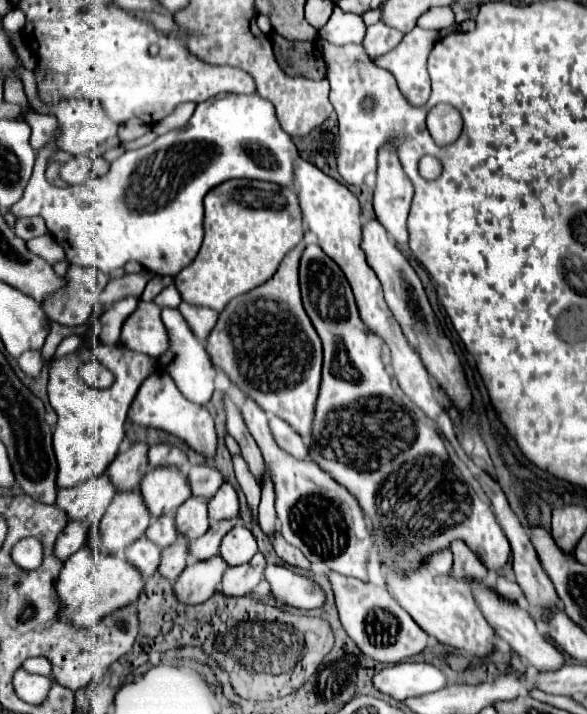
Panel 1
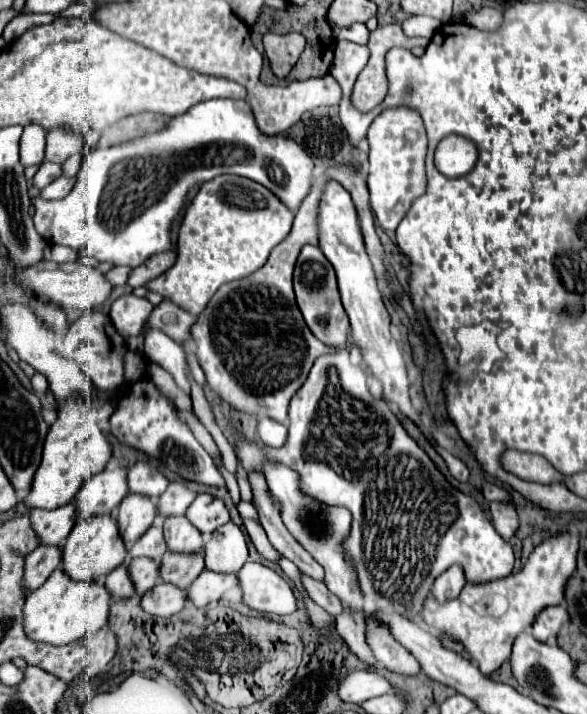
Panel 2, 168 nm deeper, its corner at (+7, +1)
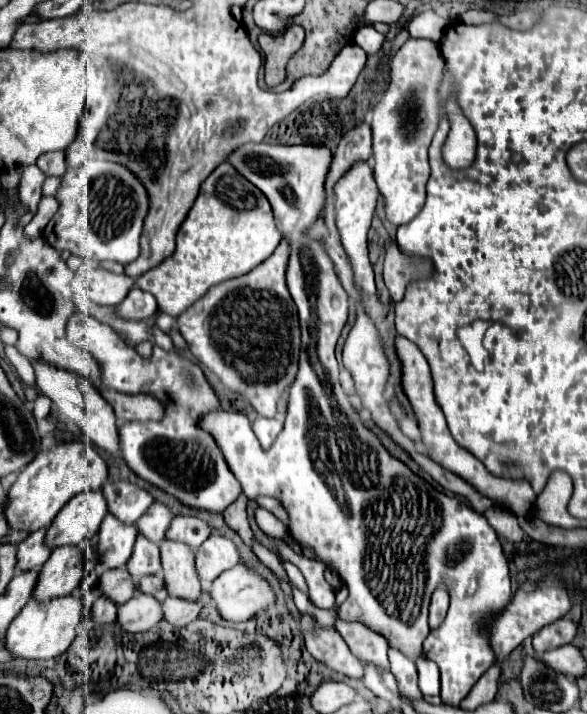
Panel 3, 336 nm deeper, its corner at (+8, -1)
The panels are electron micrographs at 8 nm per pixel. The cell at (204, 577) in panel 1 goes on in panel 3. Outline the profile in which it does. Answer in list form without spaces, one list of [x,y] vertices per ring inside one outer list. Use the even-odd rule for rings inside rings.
[[[140,591],[118,609],[118,623],[130,633],[142,633],[160,621],[162,621],[160,601]]]

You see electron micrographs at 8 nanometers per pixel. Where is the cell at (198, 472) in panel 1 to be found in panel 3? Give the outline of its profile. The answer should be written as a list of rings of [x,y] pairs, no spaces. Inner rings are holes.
[[[156,501],[156,503],[152,503],[152,509],[148,509],[148,513],[144,513],[144,517],[140,517],[140,521],[136,521],[136,527],[142,535],[146,535],[148,539],[158,543],[166,537],[168,525],[172,523],[172,519],[174,519],[172,509],[166,503]]]

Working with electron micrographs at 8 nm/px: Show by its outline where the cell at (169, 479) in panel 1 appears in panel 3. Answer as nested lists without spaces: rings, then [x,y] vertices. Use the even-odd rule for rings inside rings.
[[[108,513],[100,525],[100,539],[98,539],[98,553],[87,553],[86,561],[95,561],[100,557],[100,563],[106,567],[124,567],[128,557],[132,555],[138,529],[134,525],[124,525],[116,521],[112,513]]]

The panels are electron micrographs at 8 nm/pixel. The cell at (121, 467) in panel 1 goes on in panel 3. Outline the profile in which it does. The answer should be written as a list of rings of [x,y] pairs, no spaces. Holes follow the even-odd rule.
[[[102,489],[76,495],[48,527],[46,543],[50,547],[80,545],[88,535],[94,535],[100,529],[102,517],[108,515],[106,505],[108,501]]]

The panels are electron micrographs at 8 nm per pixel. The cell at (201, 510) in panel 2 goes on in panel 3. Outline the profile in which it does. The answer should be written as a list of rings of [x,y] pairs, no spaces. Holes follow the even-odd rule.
[[[178,515],[178,517],[174,517],[174,521],[168,529],[168,537],[176,539],[176,541],[184,541],[196,549],[204,543],[204,539],[210,537],[212,531],[214,531],[214,527],[200,517]]]

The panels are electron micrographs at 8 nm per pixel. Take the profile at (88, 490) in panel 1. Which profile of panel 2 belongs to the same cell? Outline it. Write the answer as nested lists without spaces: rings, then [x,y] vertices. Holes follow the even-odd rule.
[[[69,503],[57,511],[31,511],[29,517],[39,545],[61,547],[75,525],[75,505]]]

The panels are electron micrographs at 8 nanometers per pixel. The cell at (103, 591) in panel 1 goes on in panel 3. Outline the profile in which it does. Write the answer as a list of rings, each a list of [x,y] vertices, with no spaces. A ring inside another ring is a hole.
[[[78,593],[68,597],[56,597],[52,601],[44,601],[44,605],[36,605],[36,601],[28,601],[22,613],[10,623],[6,631],[8,651],[22,659],[52,659],[62,655],[76,637],[76,629],[84,619],[84,605]]]

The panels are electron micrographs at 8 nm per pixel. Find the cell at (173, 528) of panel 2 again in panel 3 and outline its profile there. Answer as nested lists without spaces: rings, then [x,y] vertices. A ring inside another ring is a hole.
[[[164,539],[160,543],[162,571],[168,593],[180,599],[198,599],[200,597],[200,577],[196,573],[196,549],[184,545],[182,541]]]

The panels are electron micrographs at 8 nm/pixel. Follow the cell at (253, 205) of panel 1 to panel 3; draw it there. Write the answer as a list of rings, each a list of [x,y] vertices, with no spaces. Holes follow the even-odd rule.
[[[222,163],[200,187],[188,217],[178,229],[176,251],[158,267],[136,279],[134,287],[156,297],[158,309],[178,317],[204,293],[222,281],[240,277],[260,265],[278,247],[282,235],[276,227],[266,195],[244,179],[232,165]],[[254,207],[254,209],[242,209]]]

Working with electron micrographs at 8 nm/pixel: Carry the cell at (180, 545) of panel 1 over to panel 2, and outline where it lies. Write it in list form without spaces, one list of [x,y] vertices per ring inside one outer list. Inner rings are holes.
[[[129,559],[127,561],[127,571],[129,577],[133,581],[135,593],[143,595],[145,591],[149,591],[149,587],[153,587],[157,583],[157,563],[153,563],[151,559]]]

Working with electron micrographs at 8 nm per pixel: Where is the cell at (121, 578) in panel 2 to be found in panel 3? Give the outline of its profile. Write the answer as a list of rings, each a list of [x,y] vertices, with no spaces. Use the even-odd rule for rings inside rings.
[[[100,595],[92,607],[92,619],[96,623],[116,621],[116,613],[118,613],[118,605],[114,601],[108,601],[108,597],[104,595]]]

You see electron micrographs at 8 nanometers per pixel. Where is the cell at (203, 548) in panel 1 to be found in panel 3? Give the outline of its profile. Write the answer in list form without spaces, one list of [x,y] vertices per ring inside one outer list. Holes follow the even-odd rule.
[[[152,575],[152,577],[142,577],[138,583],[138,591],[150,593],[158,601],[164,601],[168,597],[168,589],[164,589],[164,577]]]

